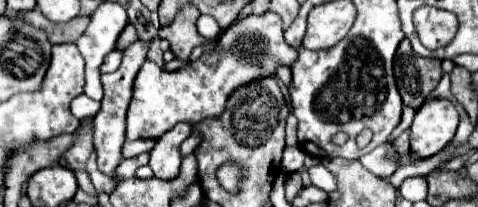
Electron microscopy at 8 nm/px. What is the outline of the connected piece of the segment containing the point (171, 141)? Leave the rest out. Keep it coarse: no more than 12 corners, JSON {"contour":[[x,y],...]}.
{"contour":[[179,122],[163,134],[149,166],[155,178],[179,176],[181,142],[191,136],[191,124]]}

